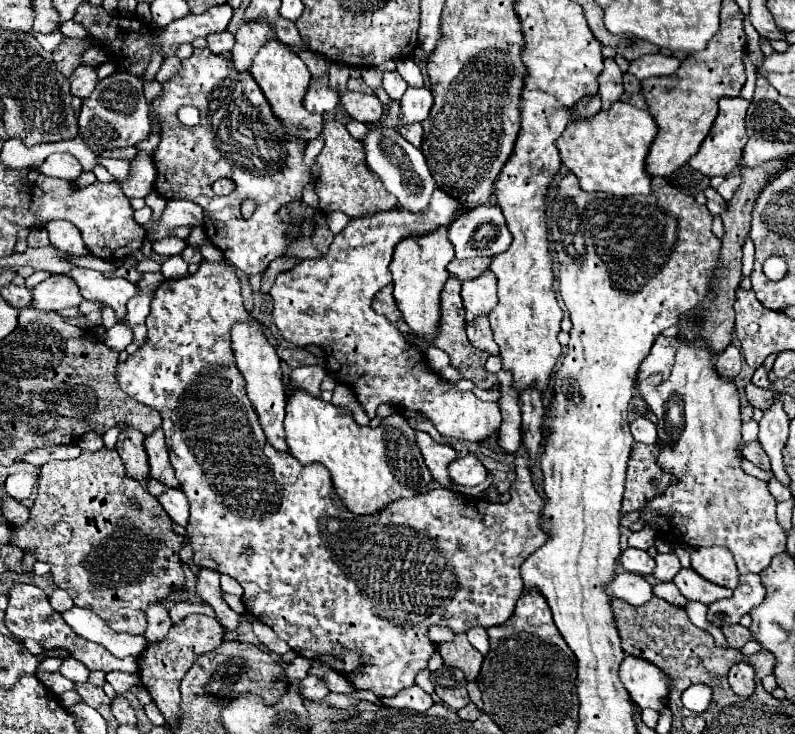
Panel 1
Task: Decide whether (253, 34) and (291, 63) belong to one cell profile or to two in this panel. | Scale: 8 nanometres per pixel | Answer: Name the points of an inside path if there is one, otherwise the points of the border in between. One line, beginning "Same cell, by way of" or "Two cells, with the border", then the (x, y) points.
Two cells, with the border (250, 71), (254, 56), (258, 54), (259, 49), (265, 46), (271, 37), (275, 37)

